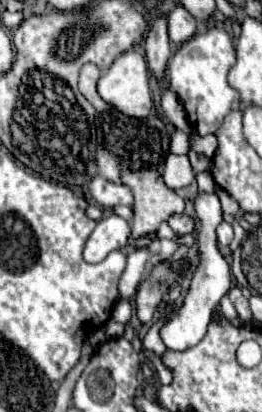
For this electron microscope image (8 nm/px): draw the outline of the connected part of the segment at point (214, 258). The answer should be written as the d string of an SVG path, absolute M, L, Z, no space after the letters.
M197 194L195 210L197 210L197 220L199 220L199 224L197 224L197 246L199 246L201 262L199 262L197 270L193 272L191 286L189 286L187 294L183 296L183 302L181 302L175 318L171 318L169 324L165 324L161 328L161 338L163 338L165 346L171 350L187 350L187 348L195 346L205 336L209 320L211 320L211 312L219 304L221 296L225 296L231 288L231 270L229 270L227 260L219 254L217 236L215 236L215 228L223 222L221 202L219 202L217 194Z

